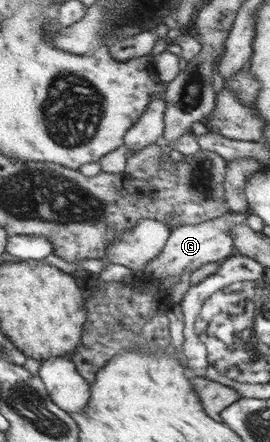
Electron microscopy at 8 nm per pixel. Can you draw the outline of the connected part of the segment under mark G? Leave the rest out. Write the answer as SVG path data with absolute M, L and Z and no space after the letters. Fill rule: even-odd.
M225 213L219 219L213 219L199 223L197 225L182 225L171 229L171 233L165 247L161 253L145 265L142 271L149 274L153 279L162 282L167 276L179 275L184 277L185 271L195 271L195 269L205 265L205 263L220 263L229 256L234 255L235 244L229 232L237 225L246 224L249 214L246 213Z

